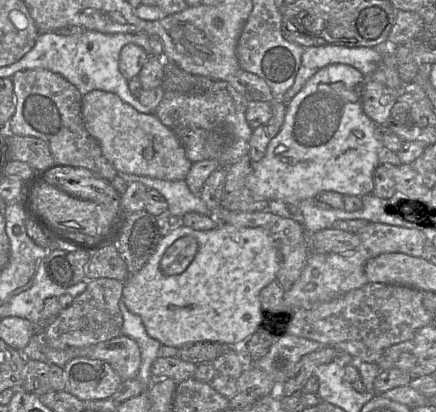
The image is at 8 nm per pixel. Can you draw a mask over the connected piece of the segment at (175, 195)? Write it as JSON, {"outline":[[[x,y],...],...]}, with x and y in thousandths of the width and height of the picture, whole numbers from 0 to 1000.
{"outline":[[[271,417],[271,425],[291,444],[321,442],[339,459],[356,459],[367,466],[385,493],[385,515],[406,529],[417,529],[431,515],[450,515],[472,524],[484,524],[459,473],[443,471],[424,437],[369,437],[339,427],[319,427]]]}

